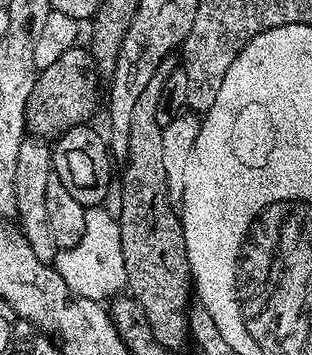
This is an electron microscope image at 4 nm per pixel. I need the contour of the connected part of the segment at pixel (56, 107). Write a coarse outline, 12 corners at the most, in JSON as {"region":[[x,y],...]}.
{"region":[[64,50],[34,77],[29,135],[47,142],[93,121],[98,64]]}

